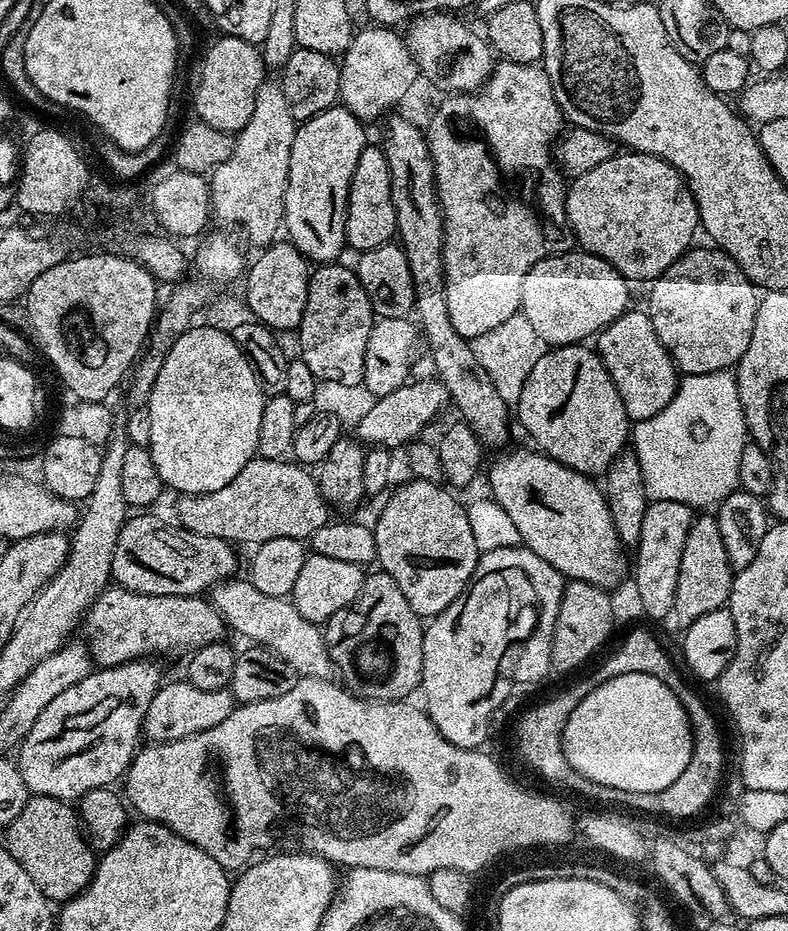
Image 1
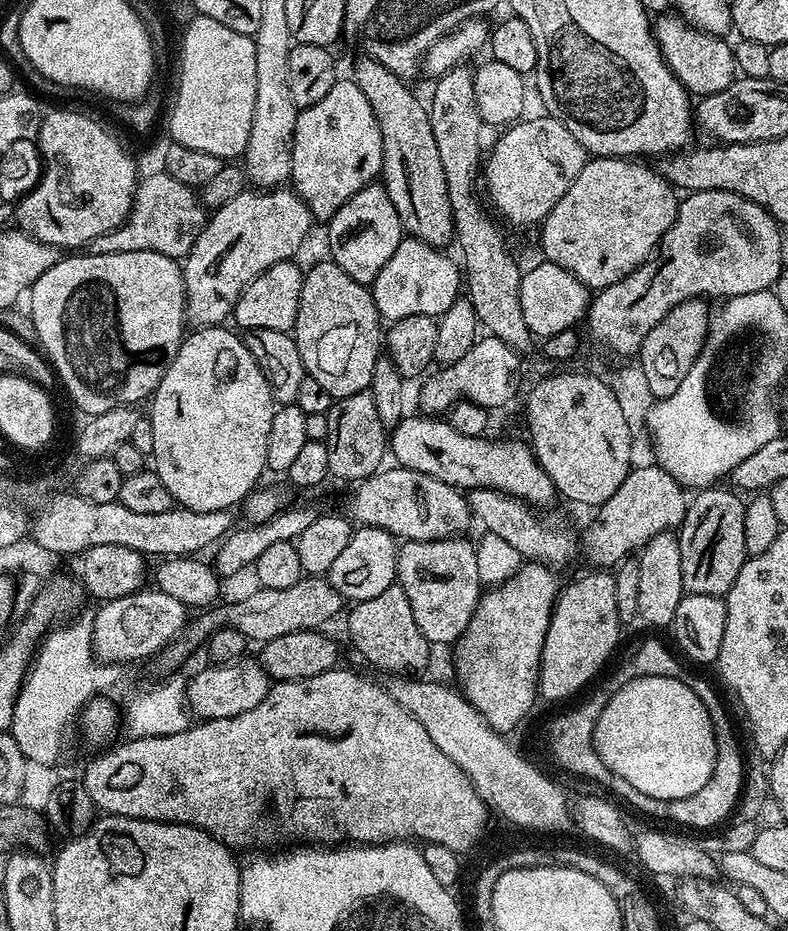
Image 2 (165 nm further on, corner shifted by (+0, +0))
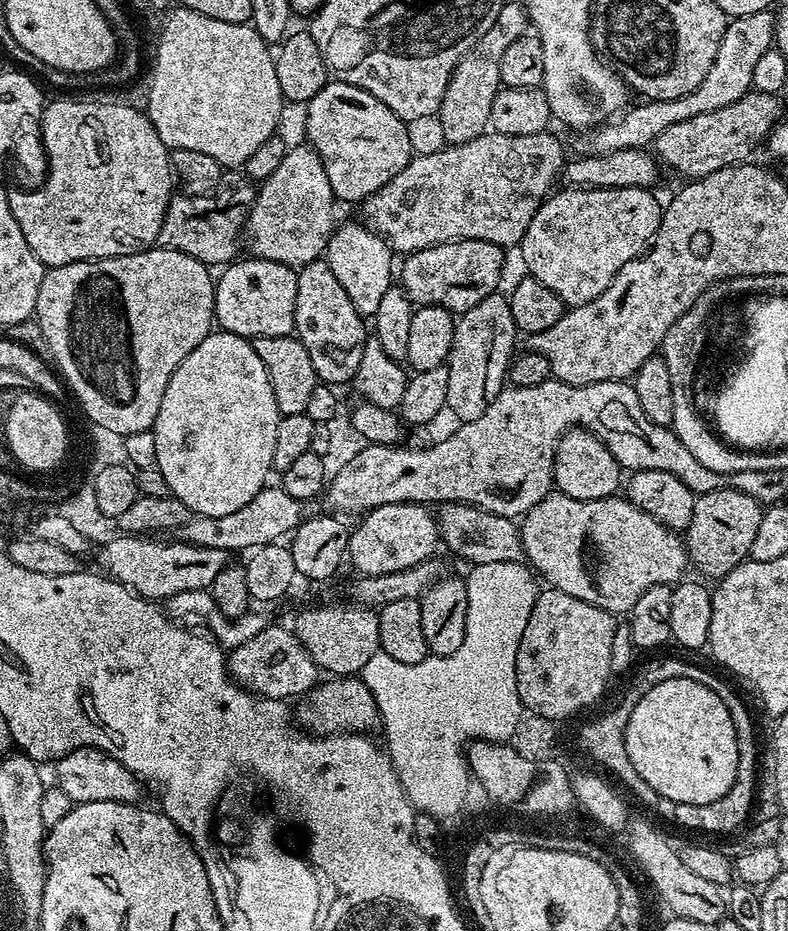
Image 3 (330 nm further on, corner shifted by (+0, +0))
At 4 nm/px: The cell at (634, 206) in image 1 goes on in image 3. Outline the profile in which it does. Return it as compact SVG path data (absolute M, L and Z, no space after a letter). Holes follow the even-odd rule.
M561 187L553 191L540 205L540 209L530 218L526 226L526 234L518 245L520 256L524 259L527 275L532 276L546 290L550 290L566 306L585 304L610 282L614 282L614 274L626 266L635 256L641 255L652 243L652 237L656 235L662 215L662 204L656 201L655 191L646 188L574 188Z

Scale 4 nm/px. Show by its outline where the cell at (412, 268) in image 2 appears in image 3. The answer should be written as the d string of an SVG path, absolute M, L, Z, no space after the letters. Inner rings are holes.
M451 240L438 246L430 246L426 250L407 253L403 257L404 265L398 268L398 284L404 293L412 299L413 305L439 304L448 312L459 314L470 310L470 306L478 306L482 298L497 291L500 284L500 271L504 268L505 249L490 242L481 240Z

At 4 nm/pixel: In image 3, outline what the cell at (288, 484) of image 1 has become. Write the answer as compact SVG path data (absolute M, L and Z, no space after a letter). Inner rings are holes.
M445 504L436 516L436 527L443 547L445 544L454 555L469 560L469 565L475 566L486 562L521 562L525 559L524 547L520 541L520 530L513 517L490 514L473 504Z

